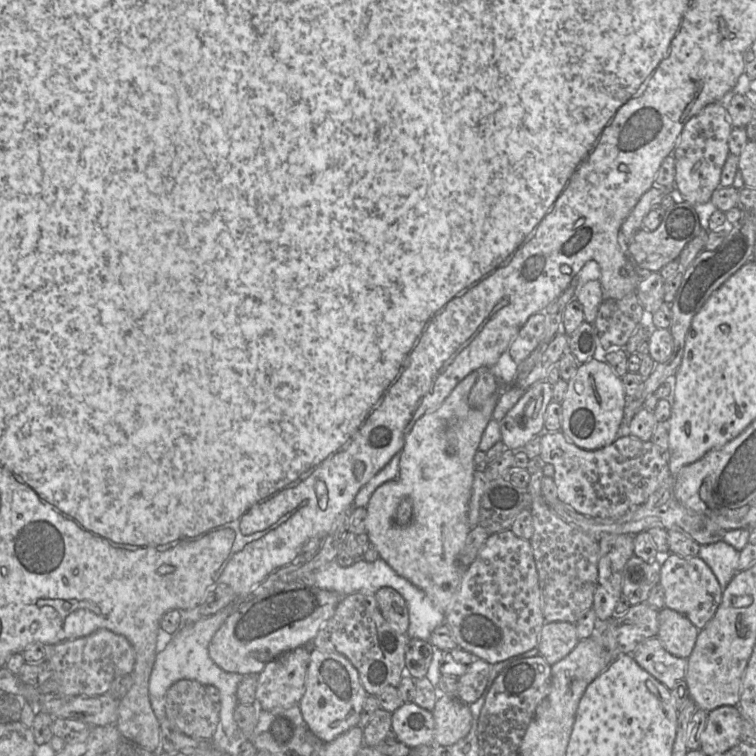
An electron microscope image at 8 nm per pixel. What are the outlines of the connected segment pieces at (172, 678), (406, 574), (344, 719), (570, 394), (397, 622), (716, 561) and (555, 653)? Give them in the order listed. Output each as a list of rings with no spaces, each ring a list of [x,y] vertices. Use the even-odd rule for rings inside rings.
[[[235,598],[233,602],[221,609],[217,613],[202,617],[192,624],[185,624],[172,635],[172,639],[168,645],[156,654],[153,669],[149,680],[149,698],[152,709],[159,721],[166,717],[166,695],[169,688],[179,680],[190,679],[196,680],[202,685],[213,685],[220,692],[219,701],[219,716],[222,728],[227,736],[239,734],[240,729],[234,720],[234,710],[238,704],[237,687],[243,679],[243,675],[239,673],[226,672],[221,669],[209,656],[209,644],[230,614],[232,614],[240,604],[244,601],[239,601]]]
[[[472,371],[456,385],[439,407],[425,413],[415,422],[400,453],[397,476],[379,486],[365,507],[366,534],[369,543],[377,549],[380,558],[398,575],[424,591],[434,606],[443,612],[452,605],[467,569],[460,565],[459,555],[470,532],[468,511],[475,473],[474,455],[485,427],[493,418],[492,414],[498,397],[504,390],[499,387],[499,390],[489,397],[481,408],[471,408],[468,404],[468,395],[477,377],[478,371]],[[401,502],[407,502],[412,507],[412,520],[404,527],[395,523],[395,512]]]
[[[311,647],[305,691],[299,707],[305,723],[316,737],[330,742],[350,728],[358,726],[367,695],[357,669],[344,655]]]
[[[589,359],[578,365],[576,373],[567,381],[562,407],[561,431],[581,449],[596,450],[611,444],[619,437],[624,416],[626,394],[621,377],[606,362]]]
[[[382,587],[375,593],[379,609],[387,622],[401,633],[407,633],[409,611],[403,596],[392,587]]]
[[[724,541],[700,545],[698,556],[710,567],[723,590],[738,572],[739,552]]]
[[[545,622],[537,648],[548,664],[553,665],[565,658],[579,641],[574,623]]]

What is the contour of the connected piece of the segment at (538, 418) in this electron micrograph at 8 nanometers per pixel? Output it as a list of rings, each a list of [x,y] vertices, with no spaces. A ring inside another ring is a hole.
[[[546,381],[533,383],[520,397],[516,404],[499,421],[501,441],[511,451],[522,449],[535,435],[544,432],[544,414],[552,401],[552,386]]]

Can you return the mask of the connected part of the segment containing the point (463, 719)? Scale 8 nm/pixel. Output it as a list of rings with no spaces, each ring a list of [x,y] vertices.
[[[442,695],[436,700],[432,711],[435,729],[434,743],[450,747],[470,731],[472,714],[469,705],[461,702],[456,696]]]

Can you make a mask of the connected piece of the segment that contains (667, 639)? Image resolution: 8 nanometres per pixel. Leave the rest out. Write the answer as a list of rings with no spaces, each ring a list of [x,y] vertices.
[[[662,608],[658,612],[657,637],[672,655],[688,659],[695,646],[699,629],[683,614]]]

